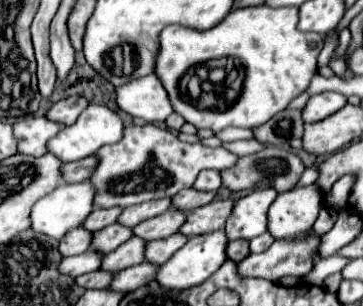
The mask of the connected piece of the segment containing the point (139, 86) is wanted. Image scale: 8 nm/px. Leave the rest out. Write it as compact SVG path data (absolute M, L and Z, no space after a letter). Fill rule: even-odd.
M144 75L116 87L116 105L146 123L162 123L170 113L170 99L154 75Z

